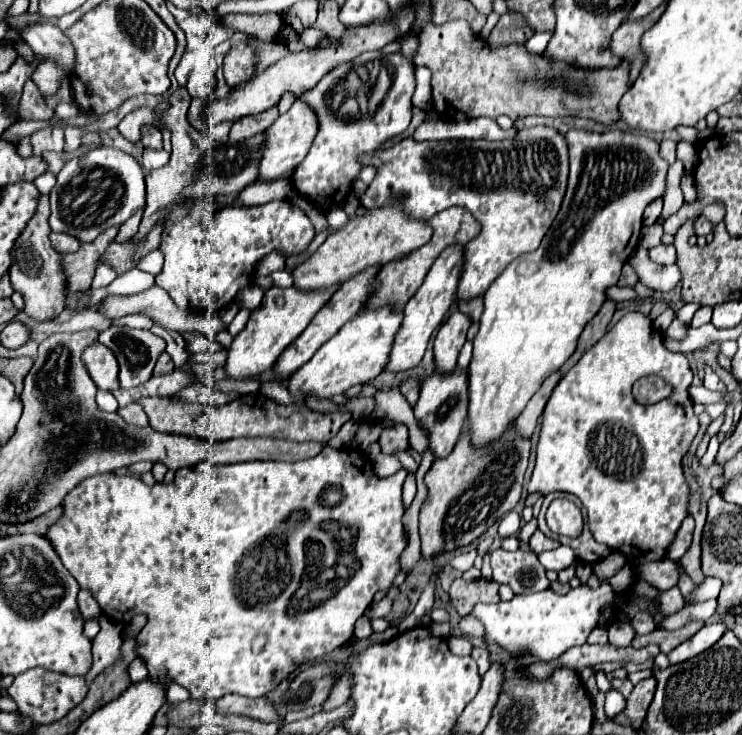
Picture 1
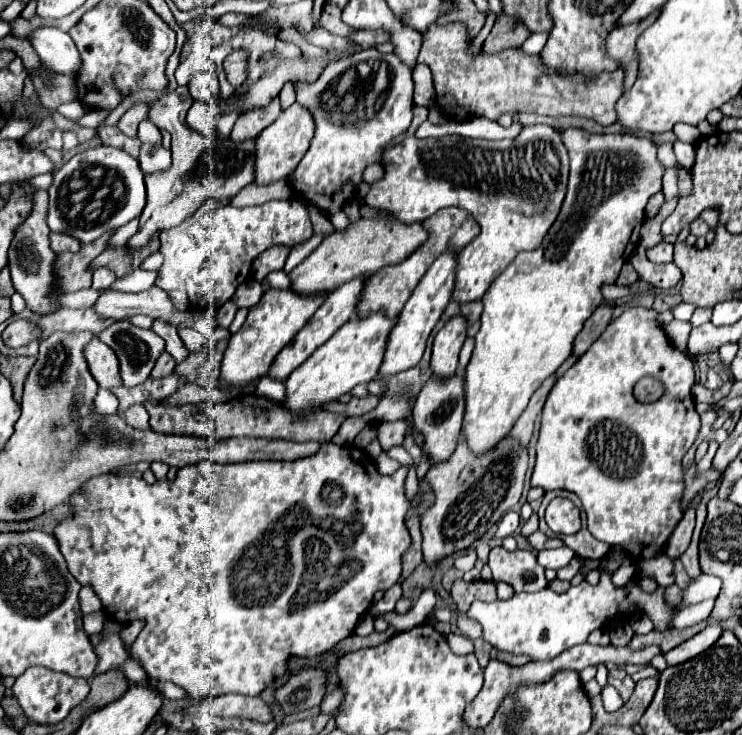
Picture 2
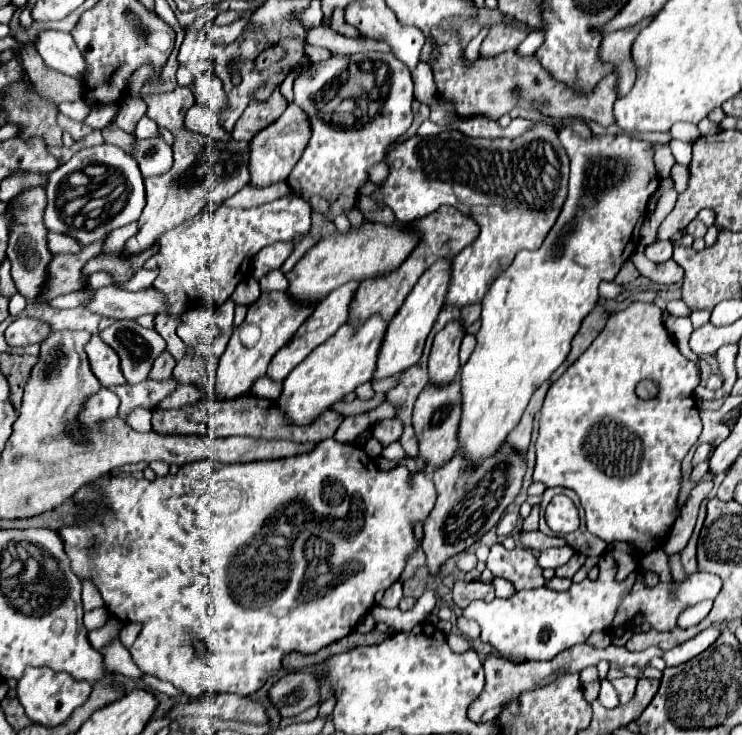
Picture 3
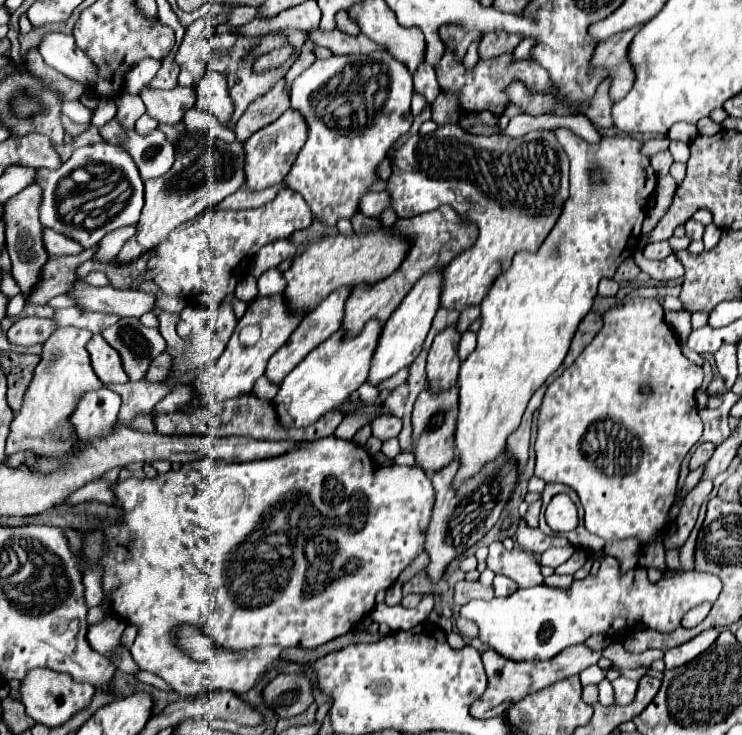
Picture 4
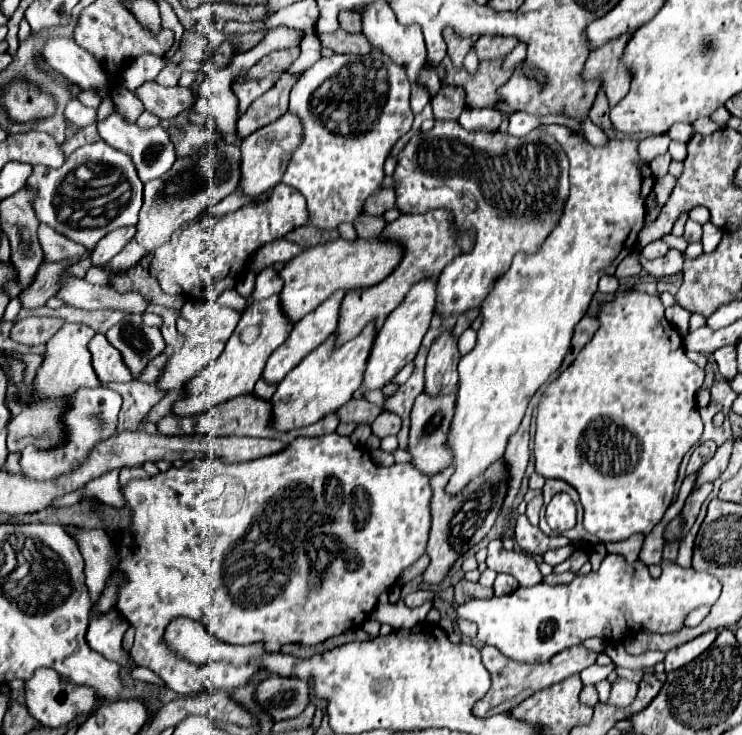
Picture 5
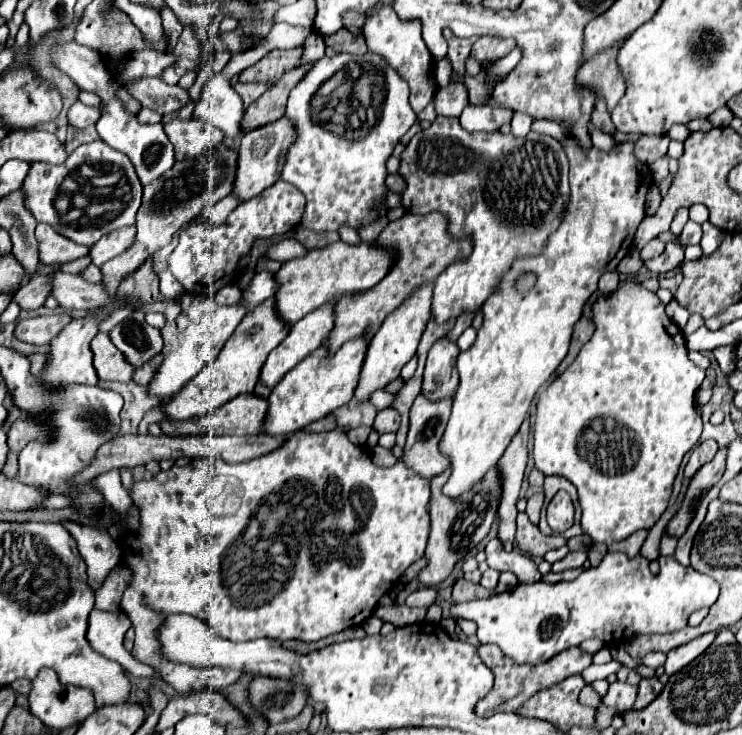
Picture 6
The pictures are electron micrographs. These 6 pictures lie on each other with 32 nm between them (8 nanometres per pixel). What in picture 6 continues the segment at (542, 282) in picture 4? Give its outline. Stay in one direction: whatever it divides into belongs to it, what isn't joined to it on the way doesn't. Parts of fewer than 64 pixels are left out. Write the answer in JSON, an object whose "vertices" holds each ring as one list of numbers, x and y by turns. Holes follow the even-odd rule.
{"vertices":[[536,120,532,130,550,134,562,142,570,160,570,200,558,230,548,238,544,250,538,256,516,258,510,272,500,280,500,288,496,288,496,292,484,302,484,324,478,330,478,338,468,352,460,352,458,356,460,386,454,396,448,428,440,442,440,448,444,454,450,456,452,466,452,474,442,488,442,492,450,498,468,492,468,488,472,488,476,480,482,480,484,472,488,472,488,468,492,468,500,460,512,436,518,432,538,388,564,360,570,346,572,328,580,320,582,308,586,306,588,298,596,292,598,278,604,272,614,270,622,242,624,252,628,252,628,242,634,240,636,228,644,216,642,206,648,188,644,188,644,174,640,170,642,166,634,156,634,142,620,142,616,150,610,152,598,148,588,148,582,152,576,146,576,140,568,140,566,130,560,128,560,124,556,122],[524,272,532,272,536,276,536,282,528,292,518,292,516,282]]}

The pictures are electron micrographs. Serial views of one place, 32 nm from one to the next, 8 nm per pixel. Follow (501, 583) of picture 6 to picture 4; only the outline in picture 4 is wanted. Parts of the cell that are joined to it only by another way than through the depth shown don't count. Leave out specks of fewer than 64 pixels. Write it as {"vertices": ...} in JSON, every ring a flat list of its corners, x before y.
{"vertices":[[496,575,493,580,493,588,496,597,505,597,514,593,517,590,517,585,504,575]]}

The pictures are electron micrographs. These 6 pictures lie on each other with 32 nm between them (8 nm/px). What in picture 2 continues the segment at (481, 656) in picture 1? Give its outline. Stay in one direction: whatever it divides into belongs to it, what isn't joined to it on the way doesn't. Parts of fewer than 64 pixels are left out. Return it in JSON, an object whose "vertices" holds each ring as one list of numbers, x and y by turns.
{"vertices":[[478,638,474,640,473,644,474,644,473,653,475,654,482,671,484,671,485,667,487,666,491,658,490,653,493,649,493,646,488,642,485,642,483,638]]}

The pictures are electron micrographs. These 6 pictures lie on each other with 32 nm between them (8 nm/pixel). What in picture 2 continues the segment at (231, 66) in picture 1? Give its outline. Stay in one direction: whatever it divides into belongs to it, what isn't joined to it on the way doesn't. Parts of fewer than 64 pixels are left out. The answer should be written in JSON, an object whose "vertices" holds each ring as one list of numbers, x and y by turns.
{"vertices":[[238,48,230,56,226,56,224,72,226,72,226,78,232,84,232,88,234,90,240,88,248,76,248,52,244,48]]}

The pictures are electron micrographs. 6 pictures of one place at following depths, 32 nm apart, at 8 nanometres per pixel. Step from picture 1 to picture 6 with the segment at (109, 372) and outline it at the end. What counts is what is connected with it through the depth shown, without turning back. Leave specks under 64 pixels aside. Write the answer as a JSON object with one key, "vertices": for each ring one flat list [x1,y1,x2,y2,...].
{"vertices":[[98,332,98,336,90,342,90,350,94,354,94,368,100,380,118,380,118,382,130,382,132,380,132,368,120,356,120,350,108,340,108,334]]}

